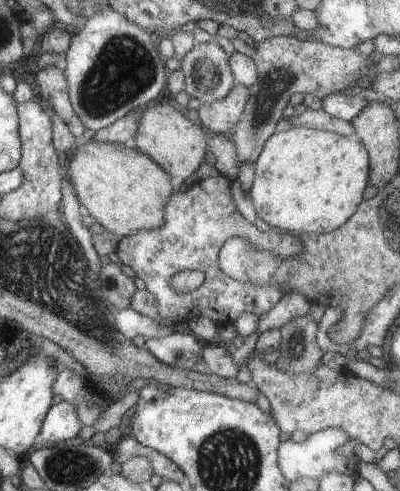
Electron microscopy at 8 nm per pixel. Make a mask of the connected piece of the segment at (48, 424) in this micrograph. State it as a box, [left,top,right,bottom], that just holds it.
[38,401,83,446]

